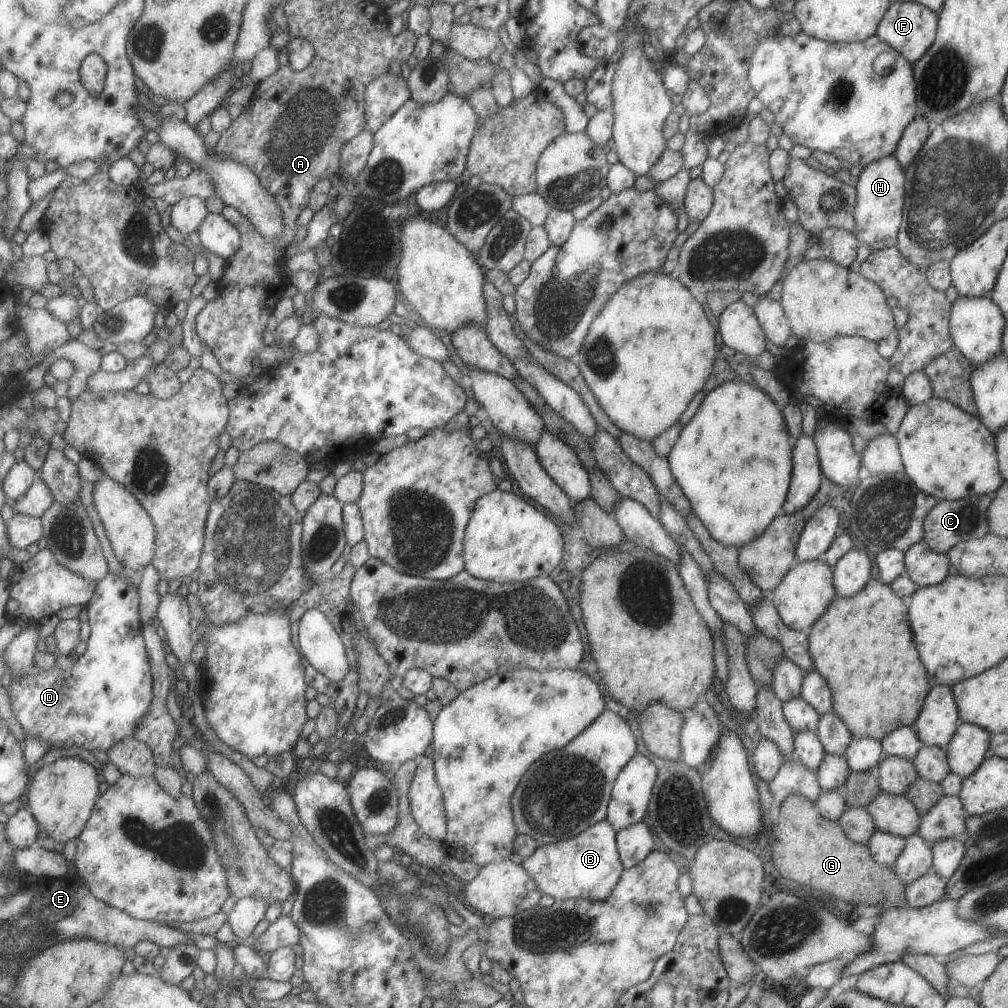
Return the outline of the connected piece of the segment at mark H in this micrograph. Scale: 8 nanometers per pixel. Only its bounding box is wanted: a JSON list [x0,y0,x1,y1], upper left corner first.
[853,155,904,250]

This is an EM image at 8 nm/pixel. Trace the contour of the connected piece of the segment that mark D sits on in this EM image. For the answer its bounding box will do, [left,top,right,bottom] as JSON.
[8,573,154,753]

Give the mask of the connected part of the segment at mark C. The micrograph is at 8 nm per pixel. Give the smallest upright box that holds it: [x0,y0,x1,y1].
[922,493,994,553]

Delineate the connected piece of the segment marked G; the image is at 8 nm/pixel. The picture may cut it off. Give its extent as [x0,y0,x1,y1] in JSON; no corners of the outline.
[769,793,906,909]

